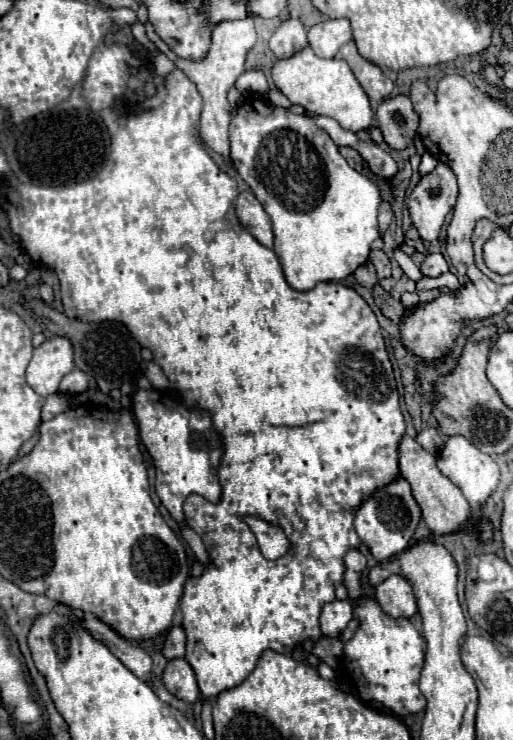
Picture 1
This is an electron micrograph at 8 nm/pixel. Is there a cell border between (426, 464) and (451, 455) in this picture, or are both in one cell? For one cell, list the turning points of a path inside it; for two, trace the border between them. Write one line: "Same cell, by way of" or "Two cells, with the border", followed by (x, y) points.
Two cells, with the border (437, 457), (436, 464), (440, 472), (460, 488), (474, 511)

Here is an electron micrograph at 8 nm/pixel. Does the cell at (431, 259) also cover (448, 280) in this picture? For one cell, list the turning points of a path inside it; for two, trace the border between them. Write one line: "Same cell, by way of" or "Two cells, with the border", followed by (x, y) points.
Two cells, with the border (425, 277), (437, 278), (438, 276), (440, 276), (440, 274), (445, 274), (446, 272), (449, 272), (451, 269)

